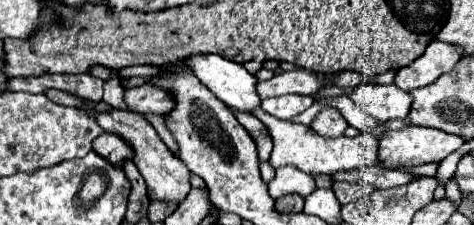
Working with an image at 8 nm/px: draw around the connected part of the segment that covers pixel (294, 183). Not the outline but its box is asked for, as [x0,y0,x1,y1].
[268,166,316,200]

